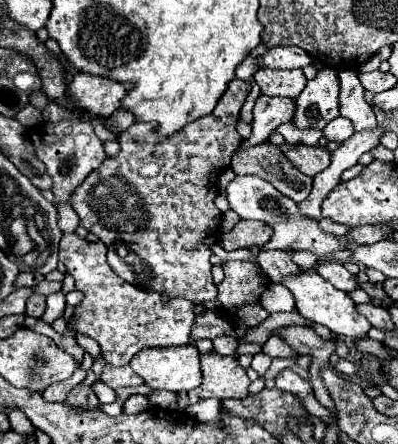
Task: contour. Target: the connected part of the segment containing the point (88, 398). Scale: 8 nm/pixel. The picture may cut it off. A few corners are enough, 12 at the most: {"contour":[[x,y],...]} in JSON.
{"contour":[[77,385],[69,391],[67,403],[95,409],[99,405],[91,387]]}

